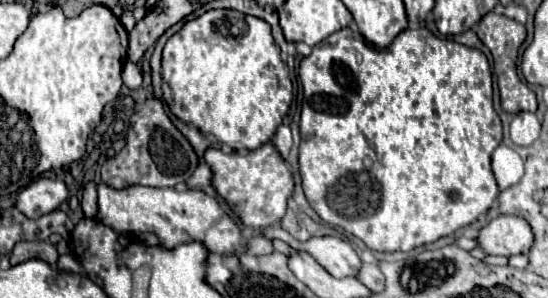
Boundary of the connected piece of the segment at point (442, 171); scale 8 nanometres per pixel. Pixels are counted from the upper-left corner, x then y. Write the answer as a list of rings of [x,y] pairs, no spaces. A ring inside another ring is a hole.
[[[345,27],[325,41],[313,47],[313,53],[301,61],[299,79],[303,83],[305,99],[301,111],[301,147],[299,147],[299,167],[303,179],[303,191],[317,215],[329,223],[345,229],[347,233],[359,237],[373,251],[411,251],[421,245],[429,245],[445,235],[453,235],[457,229],[477,221],[481,213],[487,213],[499,195],[495,175],[491,171],[491,153],[501,143],[501,119],[493,109],[493,89],[491,89],[491,69],[487,57],[479,49],[471,49],[453,41],[435,37],[429,29],[405,29],[387,49],[377,49],[369,45],[361,33],[353,27]]]

